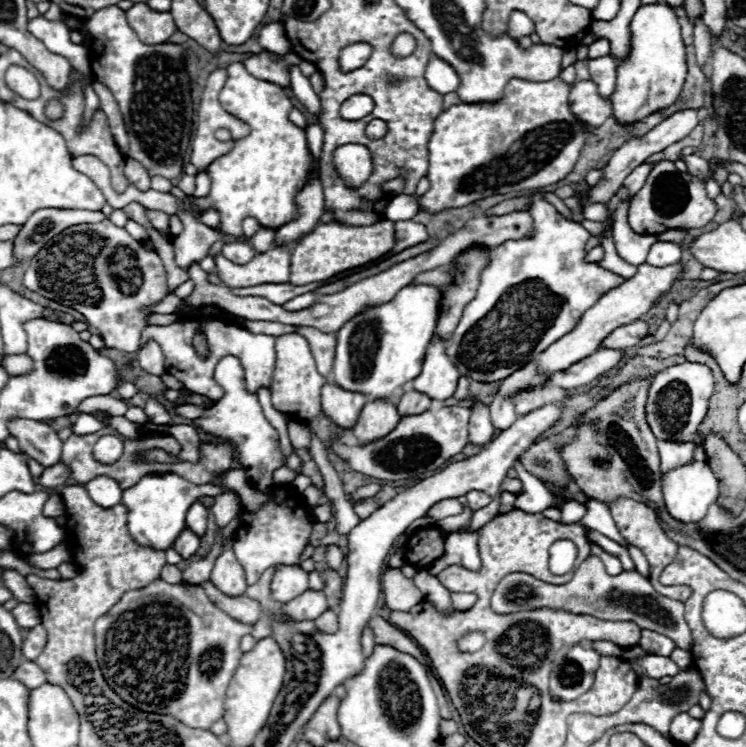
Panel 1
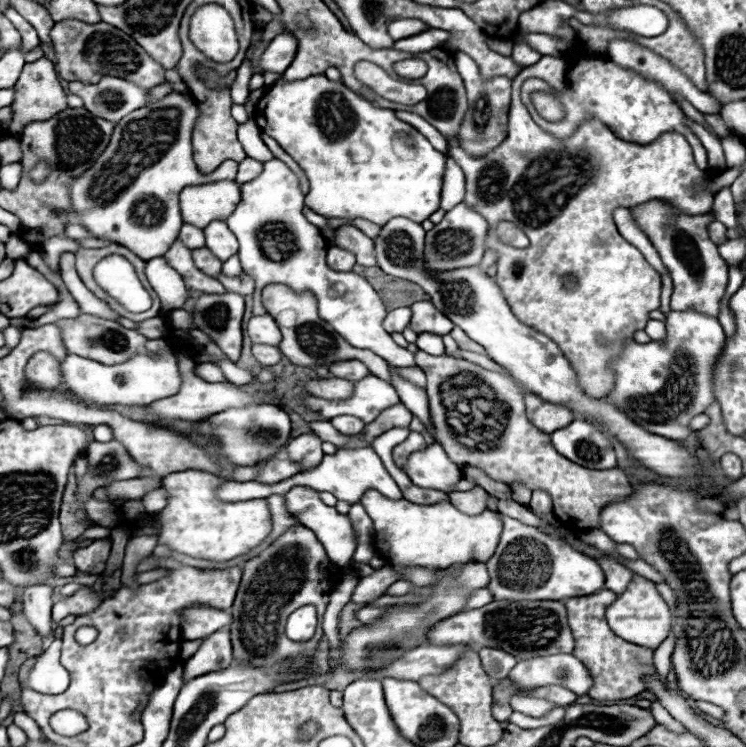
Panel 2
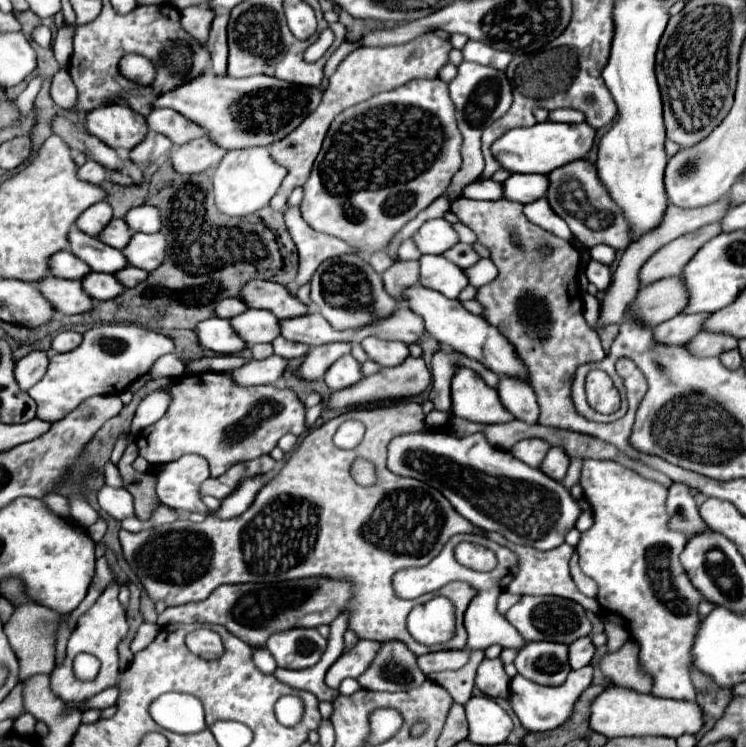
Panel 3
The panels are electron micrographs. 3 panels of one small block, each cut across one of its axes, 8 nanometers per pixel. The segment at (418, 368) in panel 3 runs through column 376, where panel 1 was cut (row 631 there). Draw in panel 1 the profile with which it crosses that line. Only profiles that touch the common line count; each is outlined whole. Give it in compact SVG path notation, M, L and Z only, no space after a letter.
M374 616L368 624L374 632L374 640L376 644L388 644L388 646L394 646L406 654L412 654L414 658L418 658L422 664L426 664L426 656L422 654L422 650L418 648L418 644L408 636L404 634L402 630L398 630L396 626L392 626L390 622L386 622L382 616Z

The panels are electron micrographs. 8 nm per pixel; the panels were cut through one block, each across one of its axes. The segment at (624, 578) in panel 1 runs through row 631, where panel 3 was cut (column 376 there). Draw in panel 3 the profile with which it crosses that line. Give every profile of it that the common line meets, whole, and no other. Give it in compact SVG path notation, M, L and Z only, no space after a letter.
M394 640L382 644L382 650L378 650L378 658L374 658L368 670L356 680L362 688L368 690L400 692L420 686L424 678L426 676L416 666L416 656L404 642Z

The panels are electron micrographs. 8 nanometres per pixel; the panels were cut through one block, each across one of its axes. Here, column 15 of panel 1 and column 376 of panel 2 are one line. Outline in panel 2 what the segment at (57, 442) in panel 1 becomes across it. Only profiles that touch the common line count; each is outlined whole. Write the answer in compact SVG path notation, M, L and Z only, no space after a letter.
M404 404L390 406L390 408L386 408L370 426L366 426L362 434L364 434L364 438L372 444L376 436L388 432L388 430L394 428L394 426L404 426L404 428L406 428L406 426L410 424L410 420L412 420L412 414L410 414L410 410L408 410Z

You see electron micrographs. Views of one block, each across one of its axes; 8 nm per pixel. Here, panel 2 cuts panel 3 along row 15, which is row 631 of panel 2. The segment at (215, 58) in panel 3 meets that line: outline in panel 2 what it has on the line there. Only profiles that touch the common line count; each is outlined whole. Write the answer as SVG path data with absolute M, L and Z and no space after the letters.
M226 628L216 630L210 634L198 652L184 662L184 682L190 678L198 678L198 674L208 674L210 670L222 670L230 666L232 660L232 644L230 644L230 632Z

